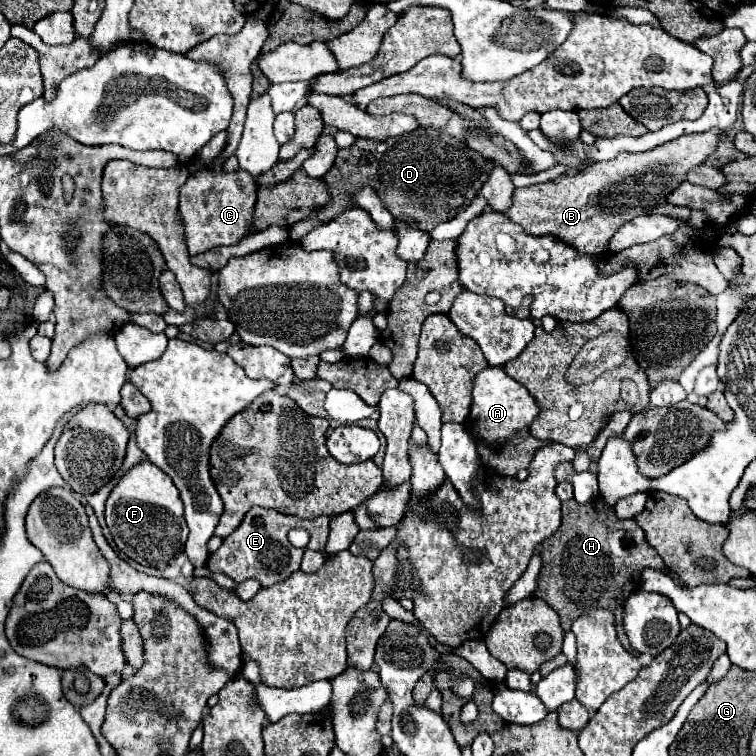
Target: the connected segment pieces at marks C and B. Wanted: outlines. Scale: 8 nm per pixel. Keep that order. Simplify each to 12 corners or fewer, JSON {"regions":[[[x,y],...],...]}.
{"regions":[[[202,169],[180,189],[190,255],[252,233],[256,181]],[[718,129],[516,189],[506,215],[602,255],[716,151]]]}

